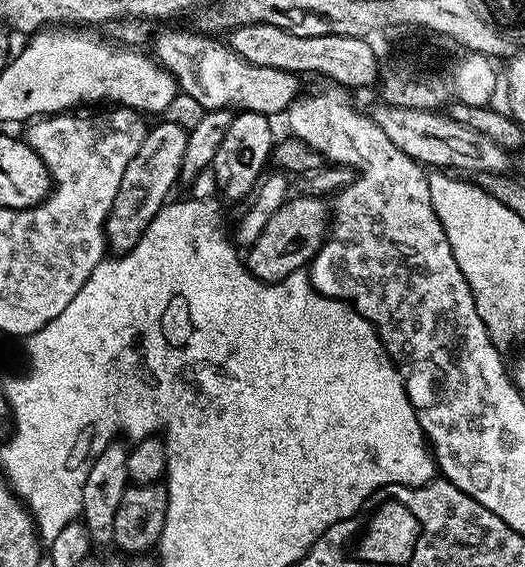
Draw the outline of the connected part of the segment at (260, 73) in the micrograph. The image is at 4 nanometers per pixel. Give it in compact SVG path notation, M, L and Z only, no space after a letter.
M161 30L157 34L156 31L151 38L154 50L152 53L157 61L172 74L178 89L197 100L205 110L249 110L255 111L257 114L274 116L273 114L288 111L297 100L301 92L299 91L301 80L298 75L279 68L263 68L259 64L253 64L251 60L245 60L243 56L239 56L224 41L216 42L218 40L216 37L206 36L200 32L192 33L188 34L185 30Z

